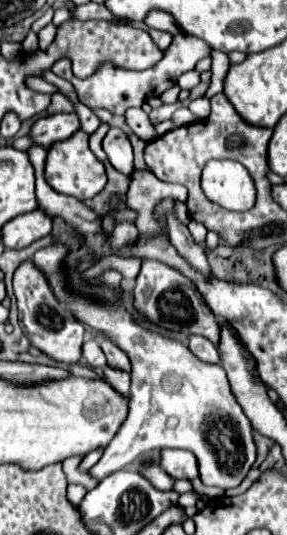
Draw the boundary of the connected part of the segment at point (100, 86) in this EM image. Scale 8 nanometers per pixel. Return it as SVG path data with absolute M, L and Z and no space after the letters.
M178 32L173 37L170 46L164 50L162 60L158 64L154 64L152 68L148 68L148 70L120 70L106 62L91 77L80 79L72 74L70 60L66 60L66 56L62 56L62 60L56 60L54 62L52 72L56 76L66 78L68 82L72 82L72 86L76 88L76 94L78 94L80 102L84 102L88 108L106 108L112 114L124 114L128 108L142 106L150 96L160 96L166 88L174 86L176 84L176 78L180 74L192 70L196 66L196 62L200 58L204 58L204 56L210 56L210 46L204 40L194 38L194 36L186 34L186 32Z

